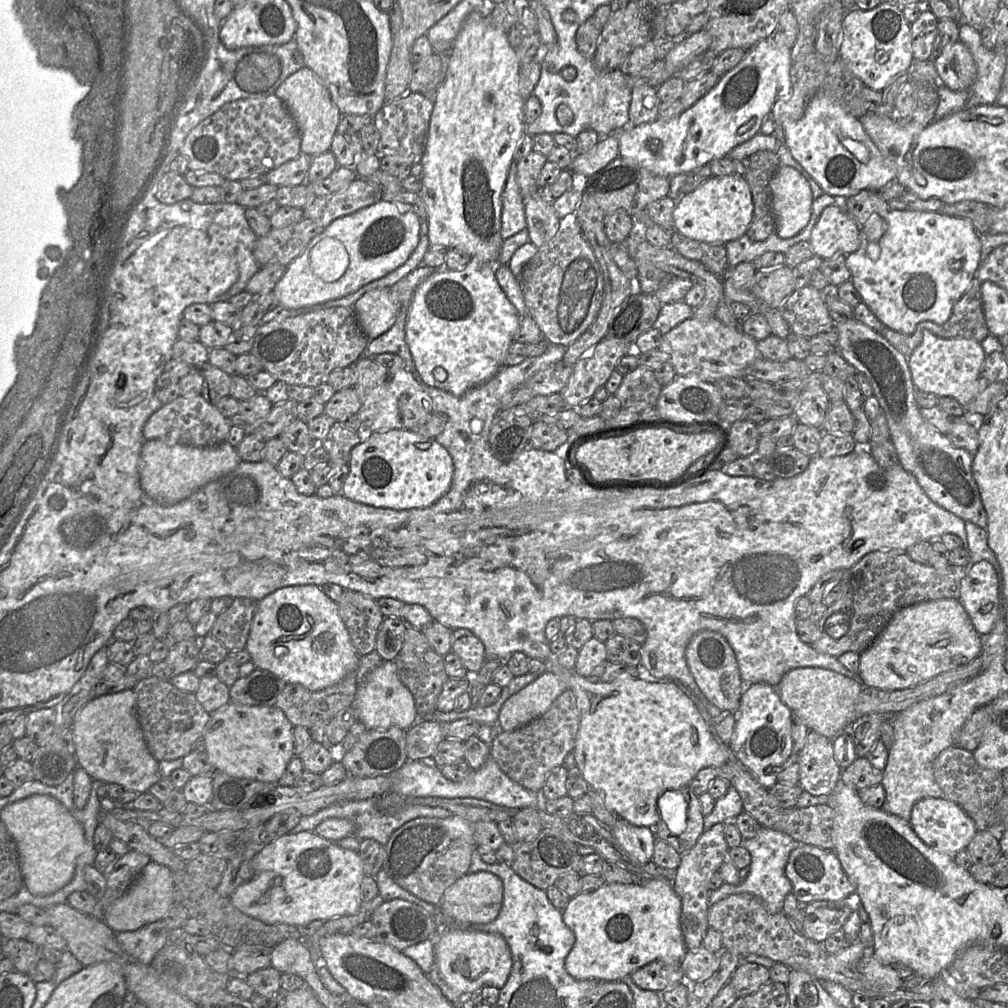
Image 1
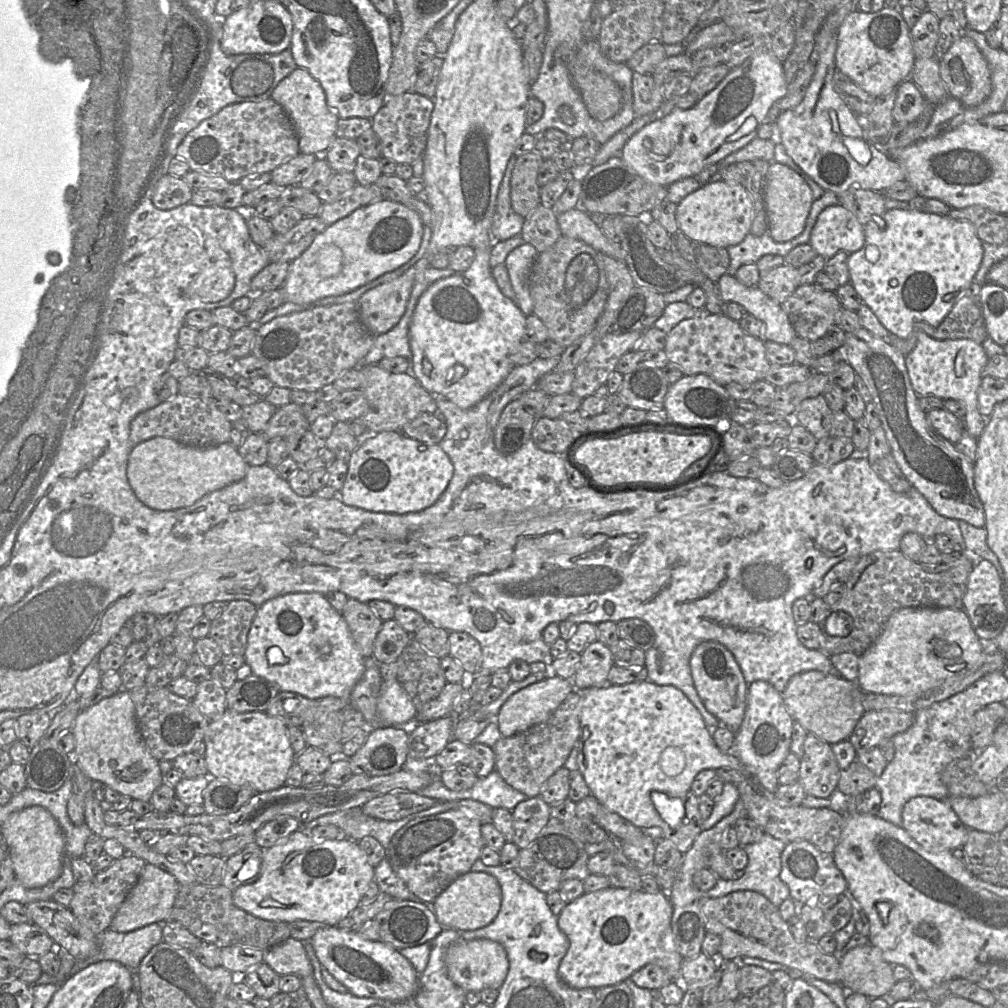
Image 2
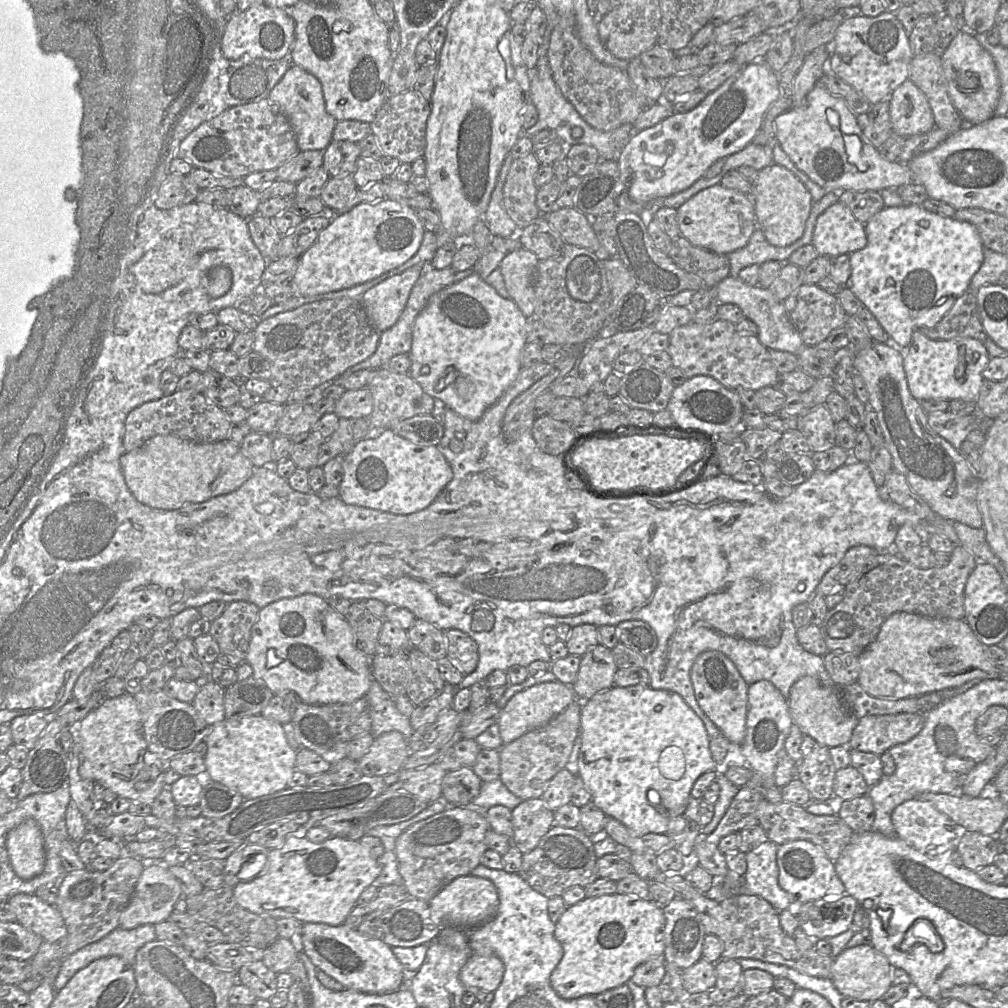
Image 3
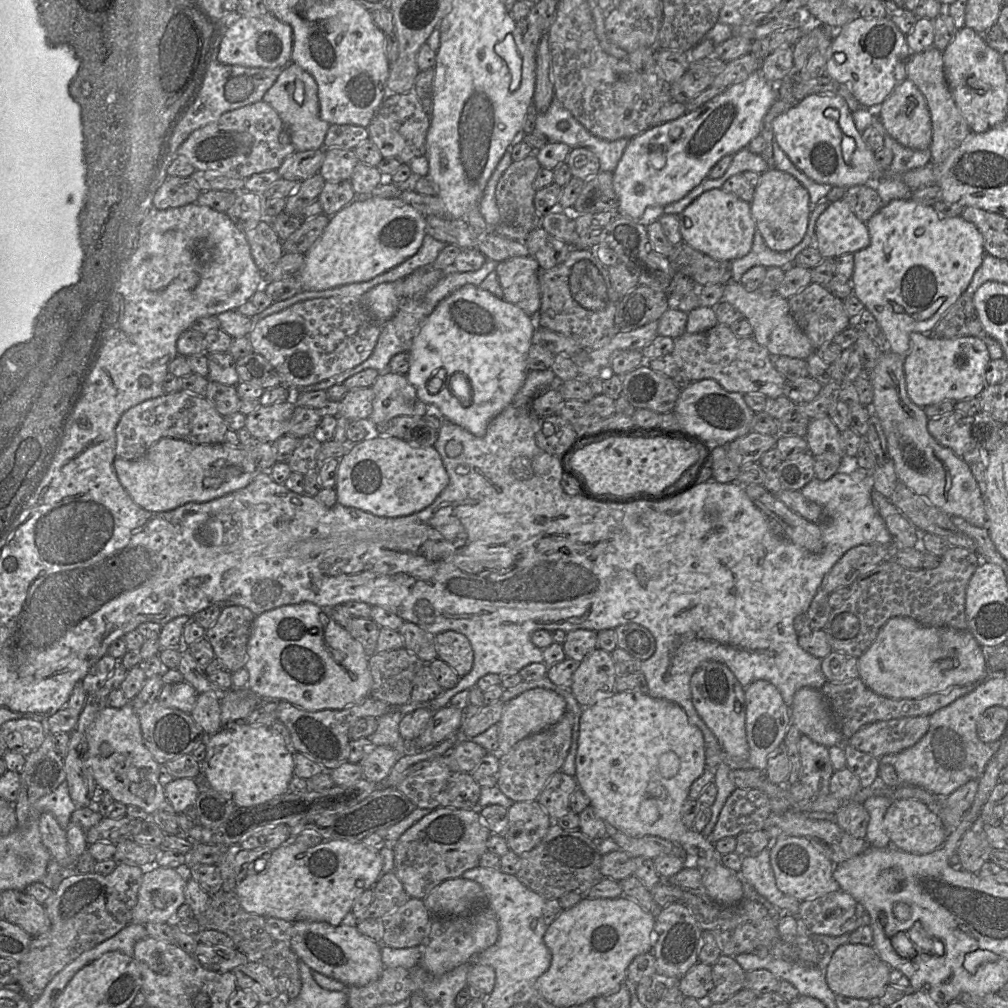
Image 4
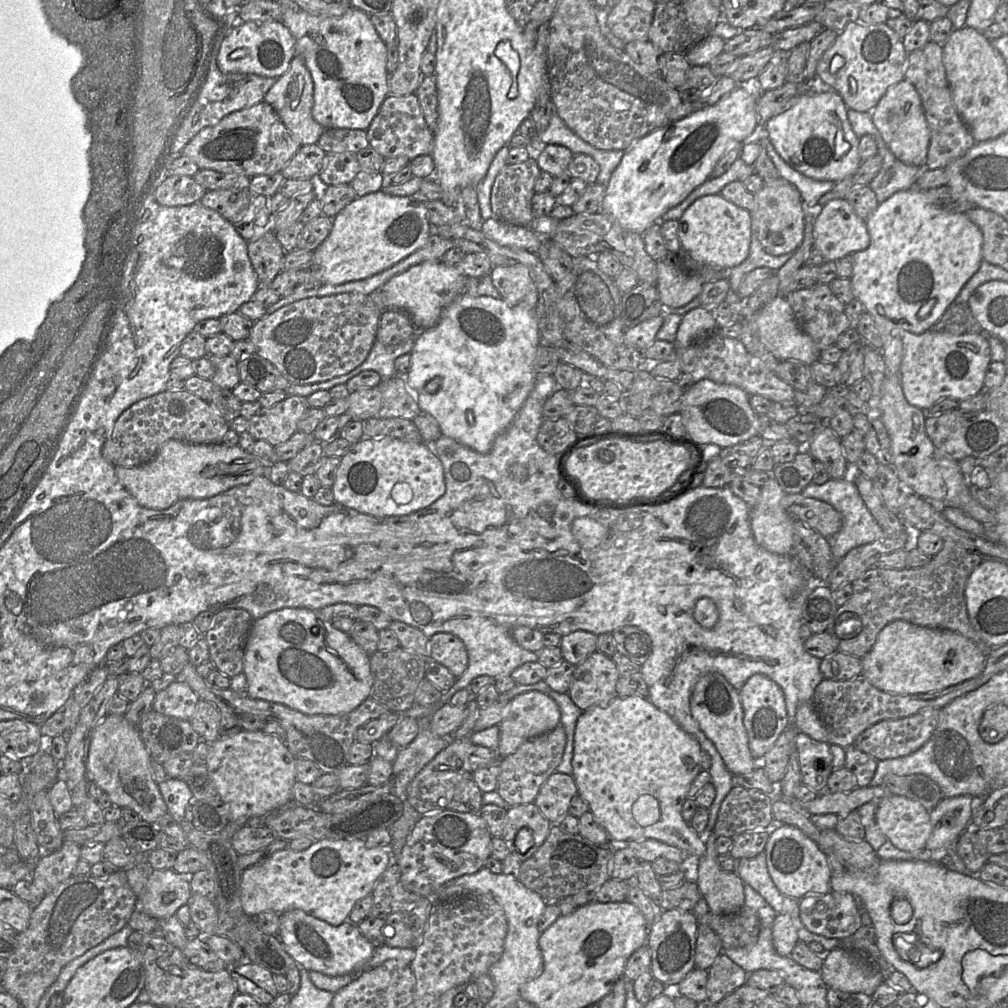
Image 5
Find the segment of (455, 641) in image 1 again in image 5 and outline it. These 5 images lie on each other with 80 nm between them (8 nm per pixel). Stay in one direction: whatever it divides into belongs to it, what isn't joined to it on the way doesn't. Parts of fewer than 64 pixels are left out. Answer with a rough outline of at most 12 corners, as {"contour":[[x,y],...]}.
{"contour":[[440,632],[429,638],[429,660],[459,678],[468,666],[461,639]]}

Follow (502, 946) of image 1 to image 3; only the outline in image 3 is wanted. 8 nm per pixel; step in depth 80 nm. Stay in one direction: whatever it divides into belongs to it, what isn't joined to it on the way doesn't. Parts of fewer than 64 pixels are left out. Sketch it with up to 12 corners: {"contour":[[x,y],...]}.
{"contour":[[472,955],[459,979],[468,989],[494,992],[504,974],[496,955]]}

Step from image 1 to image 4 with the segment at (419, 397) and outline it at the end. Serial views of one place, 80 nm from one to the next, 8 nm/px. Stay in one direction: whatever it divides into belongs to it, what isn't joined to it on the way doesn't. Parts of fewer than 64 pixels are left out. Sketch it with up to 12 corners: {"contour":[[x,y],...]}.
{"contour":[[379,373],[370,425],[426,414],[406,375]]}

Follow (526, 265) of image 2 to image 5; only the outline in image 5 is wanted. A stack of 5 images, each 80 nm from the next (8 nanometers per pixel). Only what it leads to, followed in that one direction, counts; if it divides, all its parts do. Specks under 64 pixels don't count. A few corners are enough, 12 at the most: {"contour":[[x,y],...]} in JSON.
{"contour":[[494,266],[489,275],[506,303],[536,307],[528,267]]}

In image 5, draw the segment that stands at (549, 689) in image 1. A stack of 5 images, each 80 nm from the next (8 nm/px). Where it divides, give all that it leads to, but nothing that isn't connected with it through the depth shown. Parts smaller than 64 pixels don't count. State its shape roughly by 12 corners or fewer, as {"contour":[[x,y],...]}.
{"contour":[[540,691],[516,696],[499,724],[499,757],[560,724]]}

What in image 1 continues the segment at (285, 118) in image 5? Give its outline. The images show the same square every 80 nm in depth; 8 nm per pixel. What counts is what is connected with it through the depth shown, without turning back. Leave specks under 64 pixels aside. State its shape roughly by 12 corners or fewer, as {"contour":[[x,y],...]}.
{"contour":[[303,66],[274,94],[301,133],[301,152],[329,151],[341,112]]}

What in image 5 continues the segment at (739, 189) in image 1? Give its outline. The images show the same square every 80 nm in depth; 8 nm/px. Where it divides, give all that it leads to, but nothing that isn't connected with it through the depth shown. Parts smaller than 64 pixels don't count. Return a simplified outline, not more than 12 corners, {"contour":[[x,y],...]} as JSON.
{"contour":[[720,193],[679,219],[681,250],[730,270],[749,255],[751,213]]}

